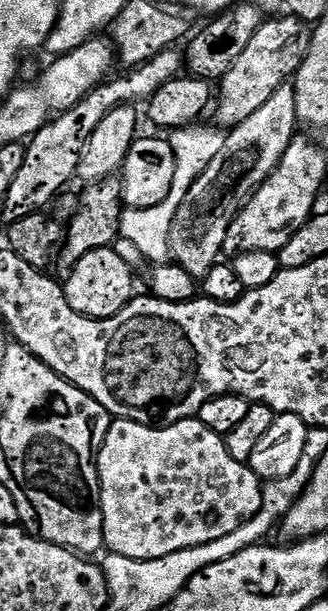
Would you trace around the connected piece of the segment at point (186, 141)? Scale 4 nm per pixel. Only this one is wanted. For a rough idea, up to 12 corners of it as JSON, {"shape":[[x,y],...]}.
{"shape":[[217,125],[169,131],[176,176],[152,208],[118,225],[150,264],[171,261],[172,220],[188,188],[224,148]]}

